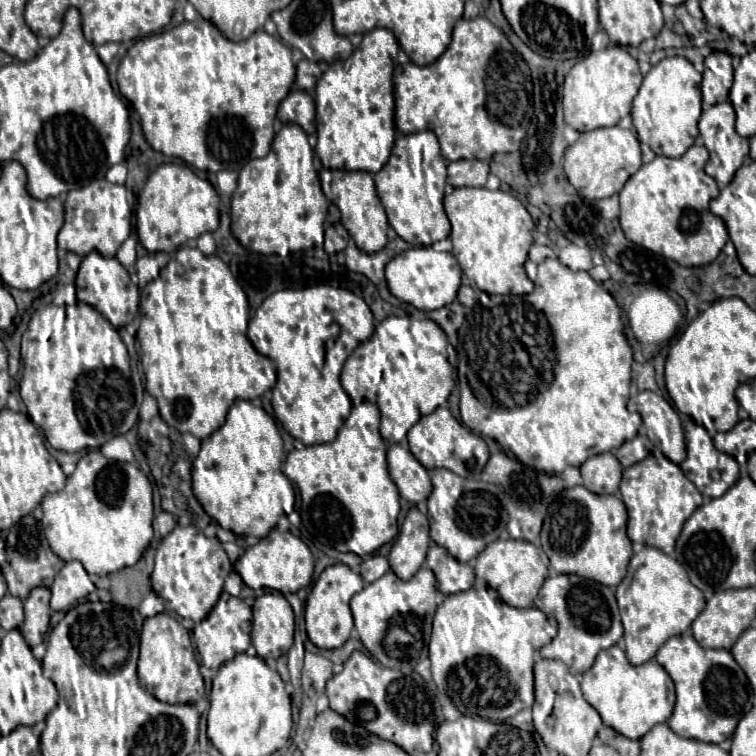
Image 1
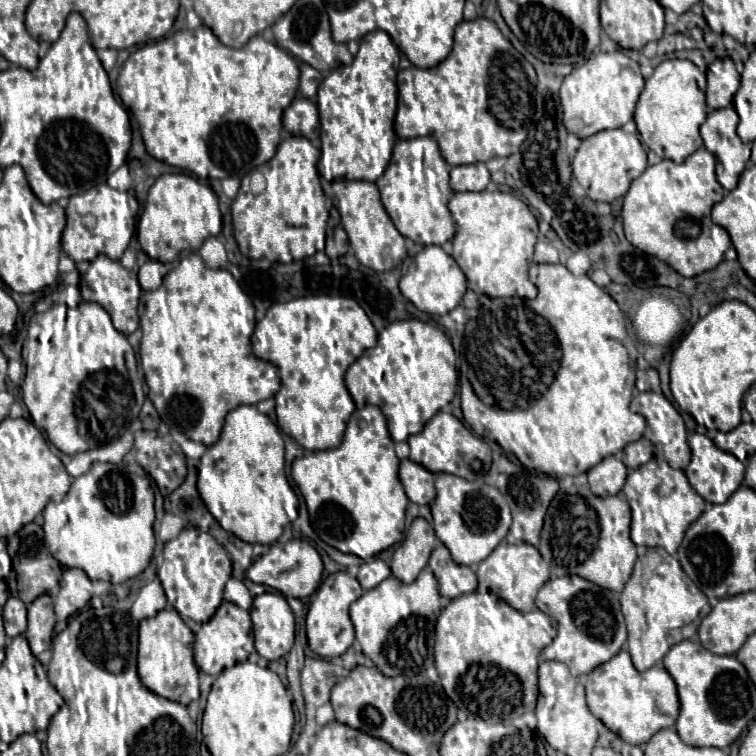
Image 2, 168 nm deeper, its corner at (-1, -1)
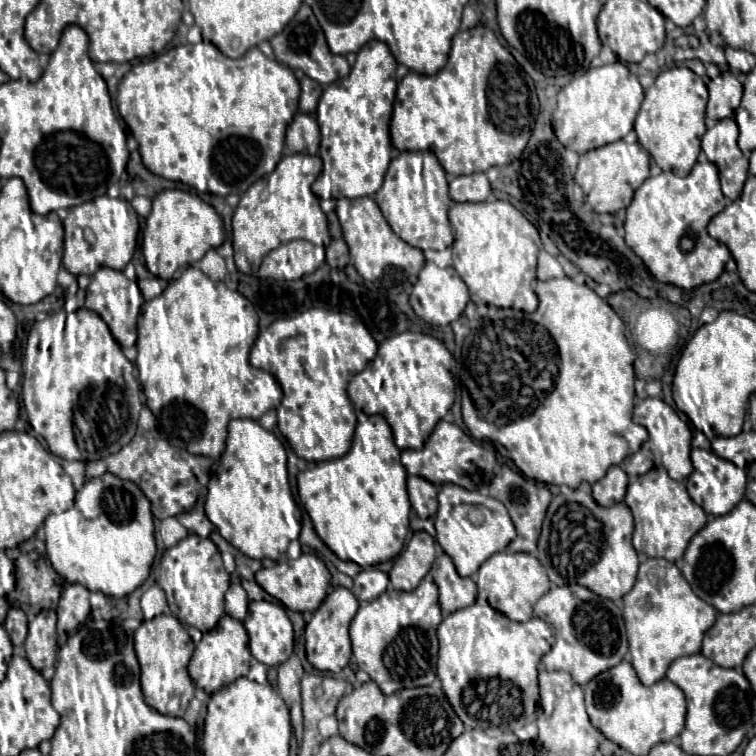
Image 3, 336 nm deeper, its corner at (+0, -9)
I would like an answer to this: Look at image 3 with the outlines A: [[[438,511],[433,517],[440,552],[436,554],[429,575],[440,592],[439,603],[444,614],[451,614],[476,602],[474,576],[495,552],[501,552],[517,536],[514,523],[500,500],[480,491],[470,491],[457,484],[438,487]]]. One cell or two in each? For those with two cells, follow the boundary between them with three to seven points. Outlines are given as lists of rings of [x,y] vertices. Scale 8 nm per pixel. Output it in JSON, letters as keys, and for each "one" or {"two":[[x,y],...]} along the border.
{"A":{"two":[[440,552],[444,552],[451,559],[455,570],[460,575],[473,577]]}}

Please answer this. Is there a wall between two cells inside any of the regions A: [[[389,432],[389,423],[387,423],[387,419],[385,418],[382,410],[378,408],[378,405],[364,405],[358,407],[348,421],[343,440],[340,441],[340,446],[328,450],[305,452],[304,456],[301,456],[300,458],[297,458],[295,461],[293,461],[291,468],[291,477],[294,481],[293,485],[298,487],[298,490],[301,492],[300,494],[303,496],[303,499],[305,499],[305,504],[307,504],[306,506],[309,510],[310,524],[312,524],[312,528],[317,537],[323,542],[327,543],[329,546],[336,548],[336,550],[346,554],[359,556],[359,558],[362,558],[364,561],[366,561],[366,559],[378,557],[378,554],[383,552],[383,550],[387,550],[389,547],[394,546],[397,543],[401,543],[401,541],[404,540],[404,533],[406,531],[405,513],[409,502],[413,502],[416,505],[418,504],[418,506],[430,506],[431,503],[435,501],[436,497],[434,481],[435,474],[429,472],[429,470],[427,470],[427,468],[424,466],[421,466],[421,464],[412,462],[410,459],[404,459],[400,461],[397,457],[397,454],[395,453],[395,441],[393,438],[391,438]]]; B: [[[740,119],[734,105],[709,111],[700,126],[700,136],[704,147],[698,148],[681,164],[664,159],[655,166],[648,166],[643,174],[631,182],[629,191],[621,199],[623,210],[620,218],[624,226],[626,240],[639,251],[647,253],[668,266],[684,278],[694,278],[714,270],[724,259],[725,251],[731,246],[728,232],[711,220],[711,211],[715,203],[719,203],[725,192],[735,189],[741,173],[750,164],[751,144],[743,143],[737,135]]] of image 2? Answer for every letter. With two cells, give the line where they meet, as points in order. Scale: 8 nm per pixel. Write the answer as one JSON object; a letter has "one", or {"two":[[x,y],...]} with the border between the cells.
{"A":{"two":[[400,461],[398,477],[410,501]]},"B":{"two":[[703,147],[714,156],[716,180],[725,191]]}}

